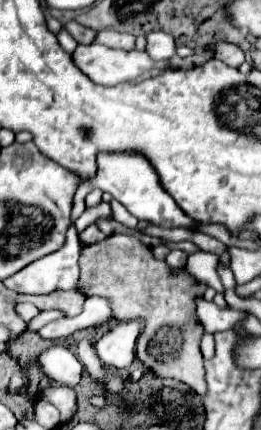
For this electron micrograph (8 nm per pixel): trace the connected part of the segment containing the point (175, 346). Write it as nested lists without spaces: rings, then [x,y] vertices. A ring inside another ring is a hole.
[[[115,234],[101,246],[87,246],[81,252],[79,292],[85,296],[105,296],[119,322],[143,320],[145,328],[137,338],[137,360],[161,378],[175,378],[205,396],[205,370],[199,340],[205,334],[195,314],[195,300],[203,296],[207,284],[193,280],[187,268],[175,270],[165,260],[155,260],[151,248],[135,236]]]

